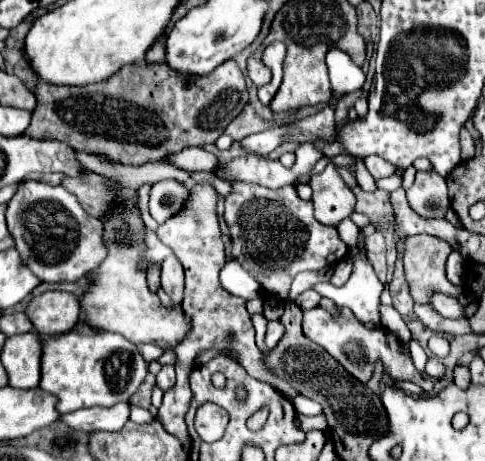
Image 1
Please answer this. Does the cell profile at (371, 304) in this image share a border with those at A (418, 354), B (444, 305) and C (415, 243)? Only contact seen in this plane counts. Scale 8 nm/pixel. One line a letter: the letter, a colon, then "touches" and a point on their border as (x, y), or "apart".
A: apart
B: apart
C: apart

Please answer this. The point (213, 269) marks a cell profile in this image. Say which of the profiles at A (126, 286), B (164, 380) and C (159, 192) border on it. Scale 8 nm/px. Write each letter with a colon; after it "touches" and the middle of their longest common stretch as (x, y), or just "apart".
A: touches (190, 325)
B: touches (175, 381)
C: touches (180, 210)

